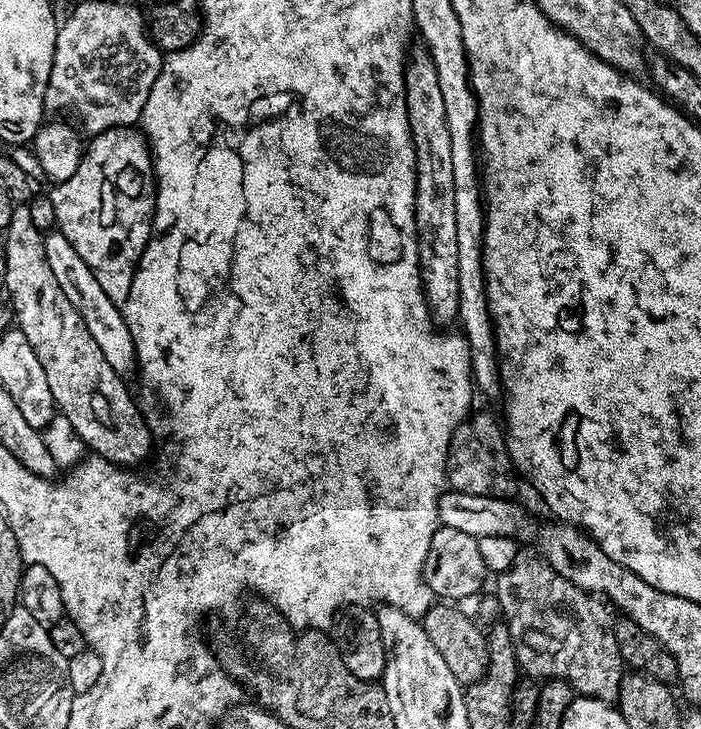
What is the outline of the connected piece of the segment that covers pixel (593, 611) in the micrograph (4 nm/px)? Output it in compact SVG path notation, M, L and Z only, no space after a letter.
M521 555L511 568L499 573L496 580L496 600L504 611L503 623L508 625L516 662L521 673L529 677L564 680L576 694L593 696L595 700L615 701L620 695L620 683L626 675L626 665L614 638L614 612L603 599L583 592L562 578L539 555Z

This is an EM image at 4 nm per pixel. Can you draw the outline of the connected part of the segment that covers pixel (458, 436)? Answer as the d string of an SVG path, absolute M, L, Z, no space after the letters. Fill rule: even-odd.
M478 412L454 430L448 451L448 484L457 492L475 496L515 497L518 473L508 458L505 429L490 413Z

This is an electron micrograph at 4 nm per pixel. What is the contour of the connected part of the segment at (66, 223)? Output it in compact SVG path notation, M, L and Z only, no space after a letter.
M132 126L106 129L88 141L80 157L78 170L74 170L70 178L59 181L55 185L56 189L51 189L55 227L66 236L82 261L93 271L107 297L116 305L123 306L134 282L136 266L146 250L148 239L152 237L152 211L156 208L152 150L143 131Z

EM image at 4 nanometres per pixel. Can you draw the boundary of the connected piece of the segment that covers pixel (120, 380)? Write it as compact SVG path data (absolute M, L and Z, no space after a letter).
M16 204L12 210L12 217L8 223L8 227L3 229L2 236L4 236L4 248L2 254L6 258L6 274L2 278L2 284L8 287L8 296L12 299L10 302L11 315L14 317L15 327L22 330L22 334L26 334L26 342L30 342L30 350L34 350L34 354L38 354L38 362L42 362L42 371L46 374L46 383L50 386L50 394L52 401L56 404L58 412L65 415L70 420L74 430L77 431L78 438L84 443L85 449L89 453L101 456L103 460L109 460L111 464L118 464L121 466L136 466L132 464L140 464L148 456L148 451L152 448L152 432L148 429L148 424L144 421L144 416L140 413L138 405L132 401L132 396L128 393L128 388L124 385L125 377L115 372L114 367L106 362L106 357L102 354L102 349L98 343L94 342L94 337L86 330L86 325L82 322L82 317L78 314L74 307L70 306L69 299L62 294L62 289L58 286L57 279L54 278L53 271L50 270L50 265L46 260L46 250L44 249L45 233L37 226L34 226L33 219L30 218L30 210L28 204Z

